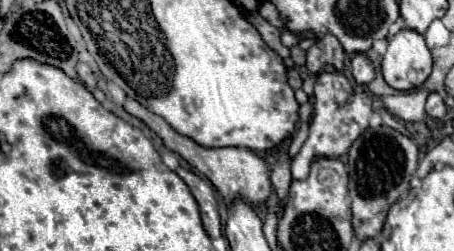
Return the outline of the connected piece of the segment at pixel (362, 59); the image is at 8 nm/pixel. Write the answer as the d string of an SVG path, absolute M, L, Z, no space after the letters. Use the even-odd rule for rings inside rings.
M356 54L352 58L350 68L352 68L352 76L358 84L368 84L374 80L374 66L366 54Z

